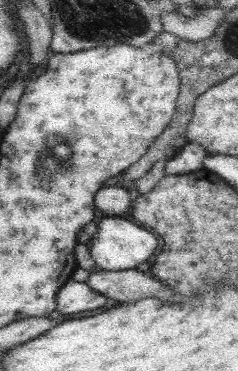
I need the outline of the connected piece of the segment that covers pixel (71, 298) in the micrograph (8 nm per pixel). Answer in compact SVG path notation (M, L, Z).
M69 279L65 285L57 291L57 299L55 299L55 307L59 313L81 313L81 311L89 311L89 309L97 309L101 305L105 305L107 301L104 295L93 291L85 285L85 282L77 282Z

